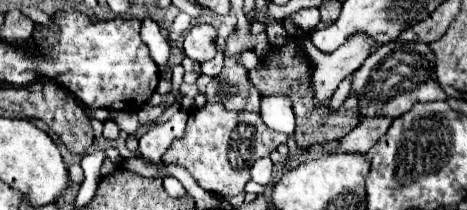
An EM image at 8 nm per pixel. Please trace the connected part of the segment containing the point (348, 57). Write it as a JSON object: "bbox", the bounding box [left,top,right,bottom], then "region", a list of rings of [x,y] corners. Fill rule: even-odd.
{"bbox":[302,36,376,104],"region":[[[308,36],[302,38],[302,46],[308,54],[308,58],[314,62],[314,96],[318,104],[324,104],[338,84],[372,54],[376,44],[372,44],[372,36],[352,36],[352,40],[346,40],[336,52],[324,54],[320,52]]]}

